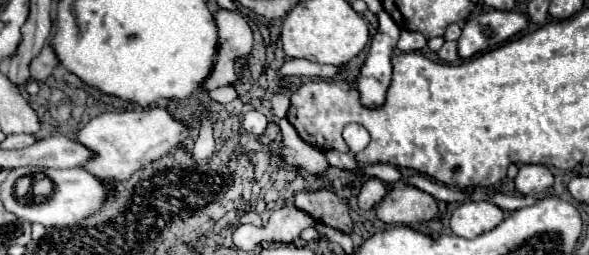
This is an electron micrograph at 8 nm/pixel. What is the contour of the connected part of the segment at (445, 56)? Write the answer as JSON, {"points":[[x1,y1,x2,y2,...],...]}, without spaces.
{"points":[[445,41,443,47,437,51,439,59,445,63,457,63,459,55,457,55,457,41]]}

